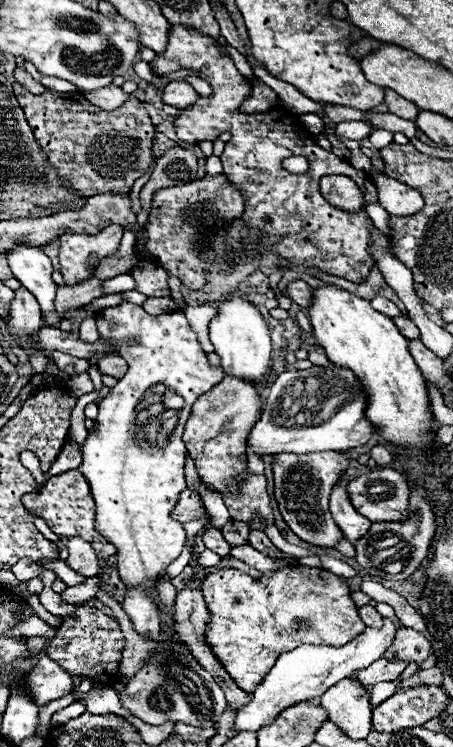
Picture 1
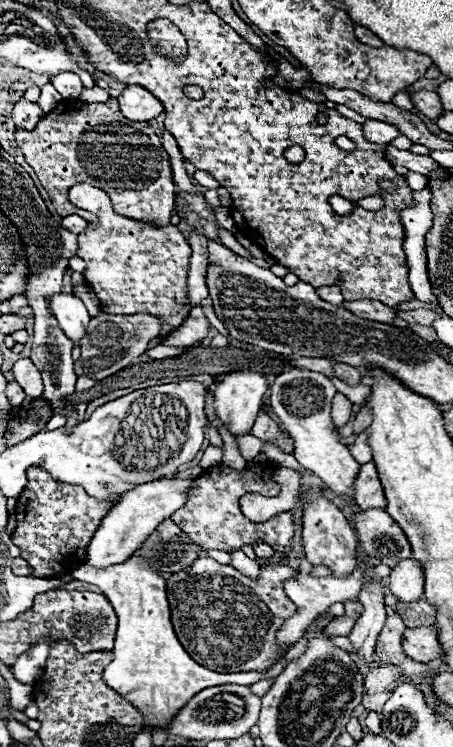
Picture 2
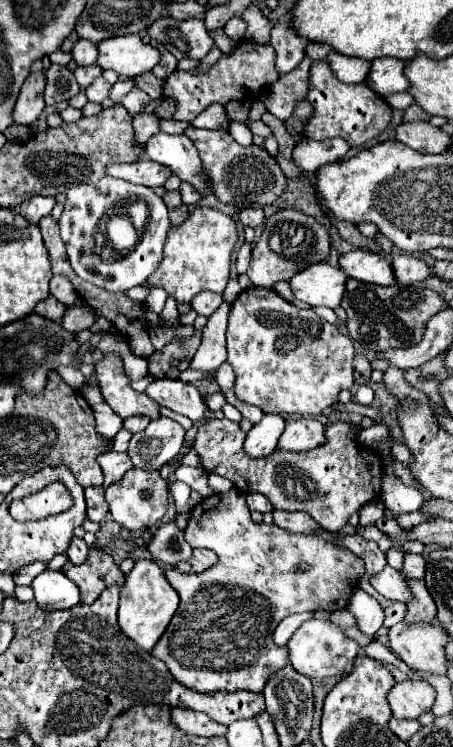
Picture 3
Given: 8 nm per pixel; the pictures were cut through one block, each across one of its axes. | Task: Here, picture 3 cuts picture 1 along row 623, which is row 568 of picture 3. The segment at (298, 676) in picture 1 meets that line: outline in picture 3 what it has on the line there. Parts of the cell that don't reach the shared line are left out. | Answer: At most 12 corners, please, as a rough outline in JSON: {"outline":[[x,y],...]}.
{"outline":[[390,566],[370,584],[388,600],[408,604],[412,598],[402,572]]}

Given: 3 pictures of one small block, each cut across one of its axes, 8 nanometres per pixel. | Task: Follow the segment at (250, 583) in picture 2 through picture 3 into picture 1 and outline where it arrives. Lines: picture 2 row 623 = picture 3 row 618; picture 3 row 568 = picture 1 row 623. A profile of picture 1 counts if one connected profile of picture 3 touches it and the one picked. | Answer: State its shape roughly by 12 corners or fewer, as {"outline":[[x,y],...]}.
{"outline":[[206,576],[206,644],[250,694],[280,654],[366,628],[344,578]]}

